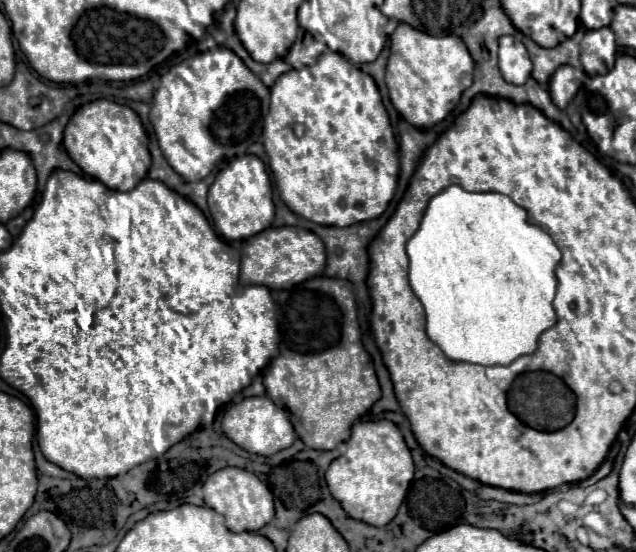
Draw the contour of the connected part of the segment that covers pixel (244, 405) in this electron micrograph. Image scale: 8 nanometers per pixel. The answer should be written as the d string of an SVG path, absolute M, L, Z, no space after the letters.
M252 396L244 398L238 404L232 404L222 416L222 432L240 448L260 456L274 456L276 452L292 446L296 438L288 414L278 408L268 396Z

